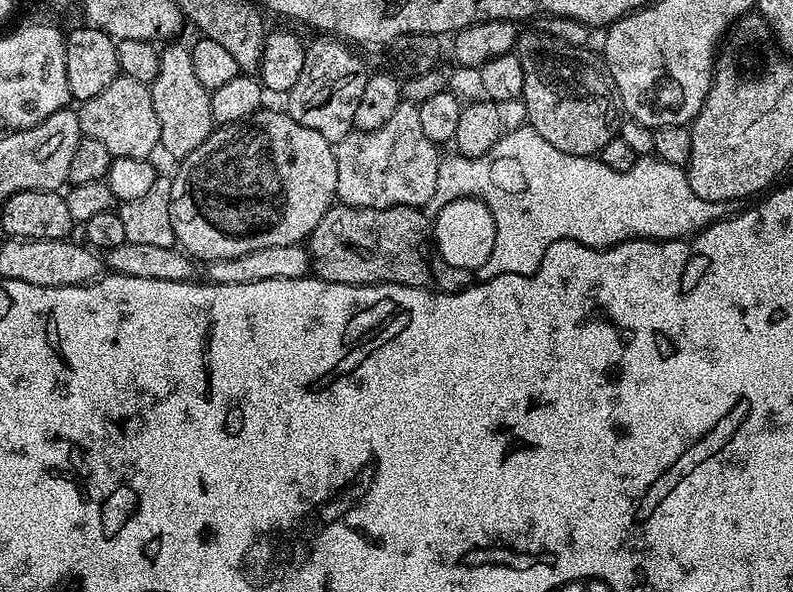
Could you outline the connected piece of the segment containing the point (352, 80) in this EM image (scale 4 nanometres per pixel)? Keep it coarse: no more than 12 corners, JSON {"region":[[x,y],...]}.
{"region":[[320,38],[287,93],[294,122],[335,146],[353,131],[370,75]]}

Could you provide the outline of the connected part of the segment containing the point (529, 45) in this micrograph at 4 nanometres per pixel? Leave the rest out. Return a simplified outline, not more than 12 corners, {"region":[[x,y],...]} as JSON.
{"region":[[521,31],[527,127],[566,154],[618,132],[603,55]]}

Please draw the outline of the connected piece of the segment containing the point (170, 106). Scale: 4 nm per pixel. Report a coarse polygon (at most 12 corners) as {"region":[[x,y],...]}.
{"region":[[187,47],[151,82],[160,148],[185,160],[214,131],[212,93]]}

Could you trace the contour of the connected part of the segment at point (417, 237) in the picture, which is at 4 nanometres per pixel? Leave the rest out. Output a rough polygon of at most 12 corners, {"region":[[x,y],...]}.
{"region":[[333,203],[306,247],[331,284],[461,292],[410,206]]}

